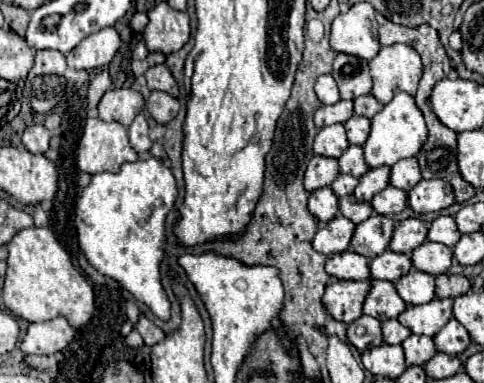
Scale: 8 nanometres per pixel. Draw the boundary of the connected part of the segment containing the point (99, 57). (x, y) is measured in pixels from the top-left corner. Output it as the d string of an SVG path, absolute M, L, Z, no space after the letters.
M102 28L100 32L82 40L74 50L68 52L66 60L70 68L94 70L110 64L120 48L120 36L114 28Z

